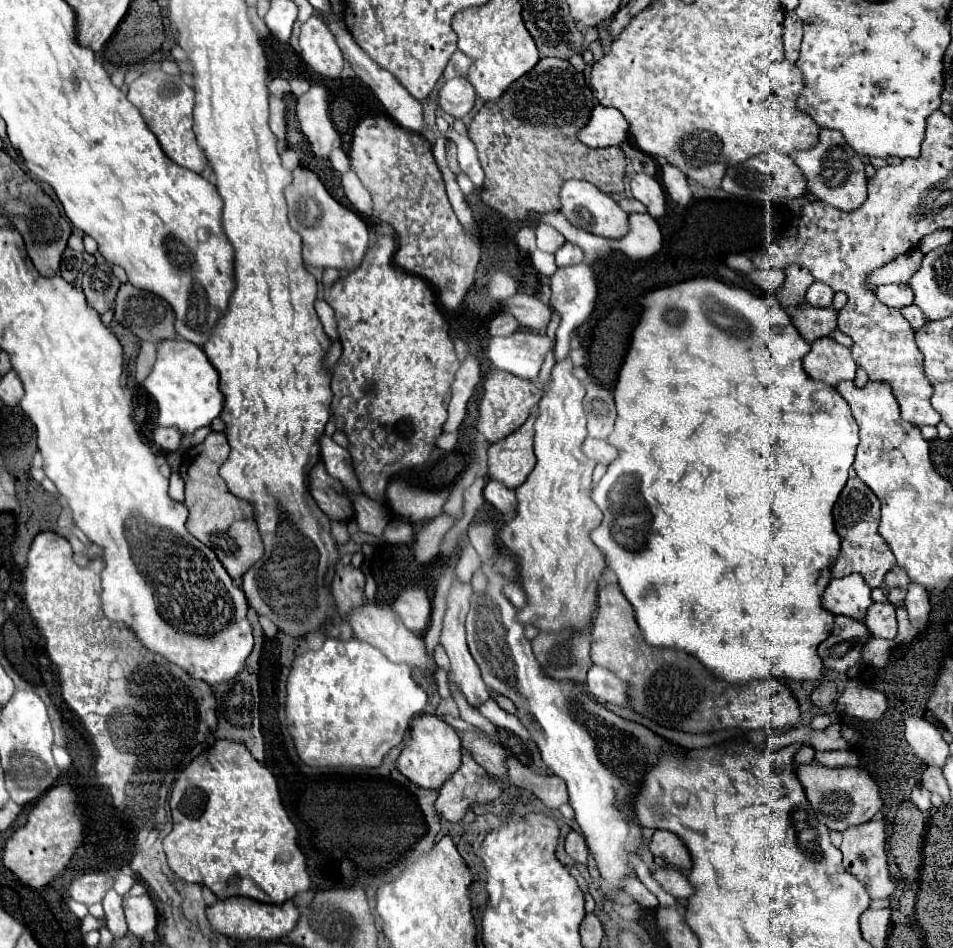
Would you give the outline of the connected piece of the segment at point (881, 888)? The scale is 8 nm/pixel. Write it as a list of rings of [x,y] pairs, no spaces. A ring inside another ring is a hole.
[[[872,819],[868,823],[846,829],[842,835],[844,839],[839,849],[843,854],[843,866],[866,885],[866,891],[870,893],[870,897],[878,899],[894,893],[896,883],[894,883],[894,877],[890,875],[888,855],[886,855],[886,823],[882,819]]]

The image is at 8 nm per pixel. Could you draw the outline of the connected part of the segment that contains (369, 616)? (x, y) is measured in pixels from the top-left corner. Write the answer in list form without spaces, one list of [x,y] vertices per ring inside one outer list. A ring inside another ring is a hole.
[[[362,605],[356,607],[356,611],[352,611],[346,619],[356,635],[356,639],[362,639],[370,645],[374,645],[376,649],[380,649],[390,661],[394,663],[408,663],[412,667],[420,667],[420,669],[430,669],[432,667],[432,659],[426,655],[426,647],[424,647],[424,639],[420,635],[410,633],[400,617],[390,609],[390,607],[380,607],[380,605]]]

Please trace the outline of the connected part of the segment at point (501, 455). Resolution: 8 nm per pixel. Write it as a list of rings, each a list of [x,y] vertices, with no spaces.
[[[536,409],[520,429],[490,445],[488,449],[490,479],[500,481],[508,489],[516,489],[526,481],[526,477],[532,473],[536,465],[536,455],[532,445],[534,421],[536,421]]]

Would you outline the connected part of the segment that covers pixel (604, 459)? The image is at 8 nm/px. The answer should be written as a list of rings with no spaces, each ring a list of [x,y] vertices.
[[[588,437],[588,439],[584,441],[582,451],[584,451],[586,457],[590,457],[592,461],[596,461],[596,463],[606,463],[606,465],[608,465],[612,459],[616,459],[616,455],[618,455],[618,451],[616,451],[608,441],[604,441],[604,439],[592,439],[592,437]]]

